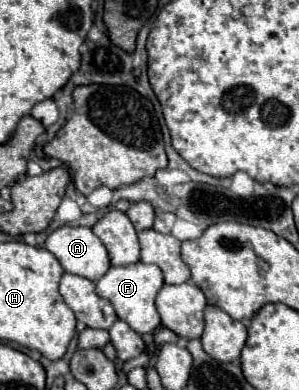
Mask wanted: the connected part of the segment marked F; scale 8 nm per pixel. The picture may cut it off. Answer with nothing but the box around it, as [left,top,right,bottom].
[97,262,163,334]

